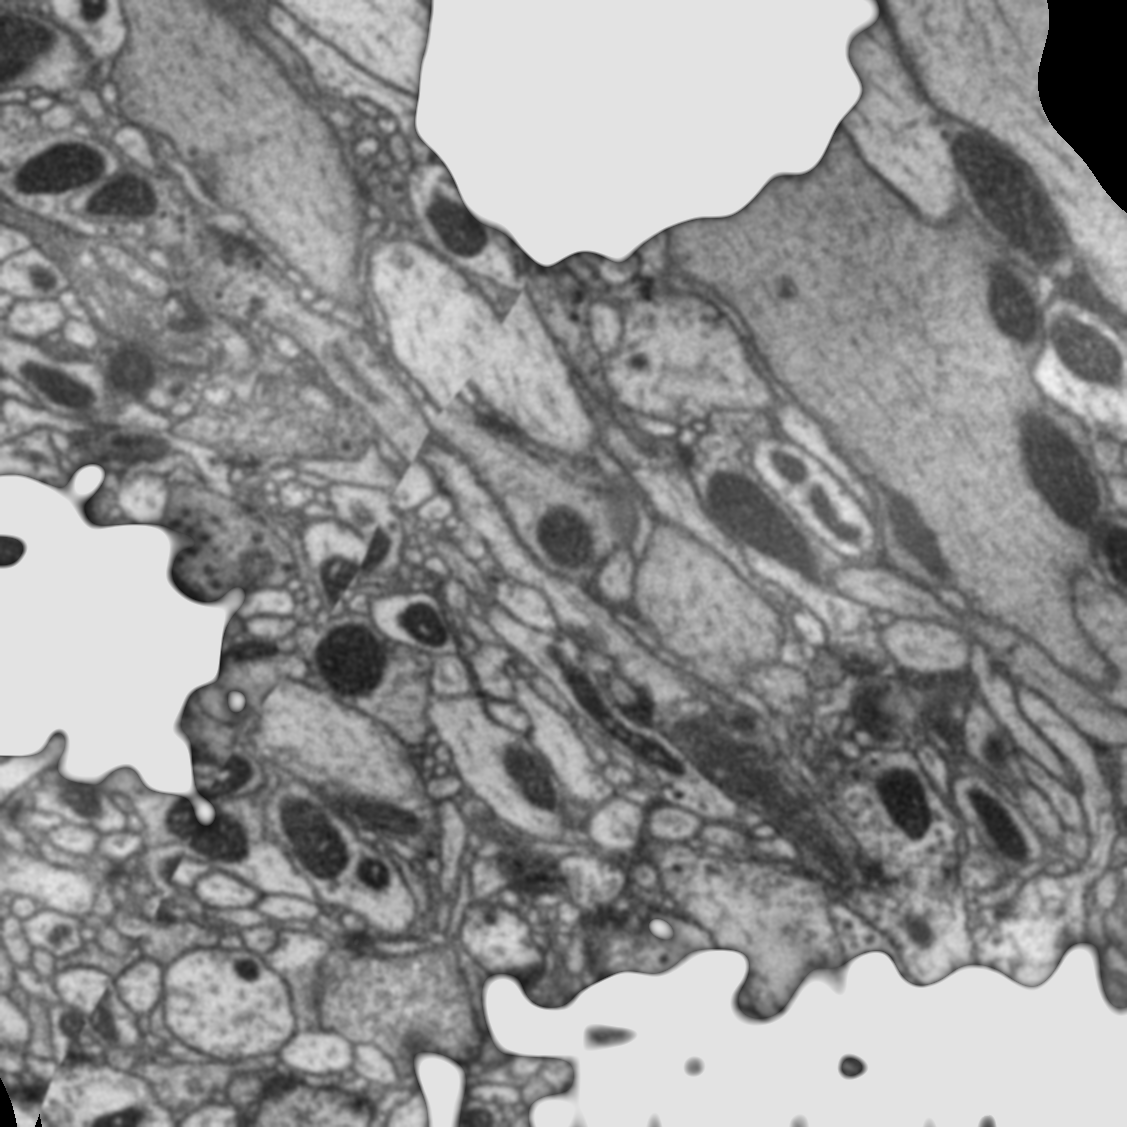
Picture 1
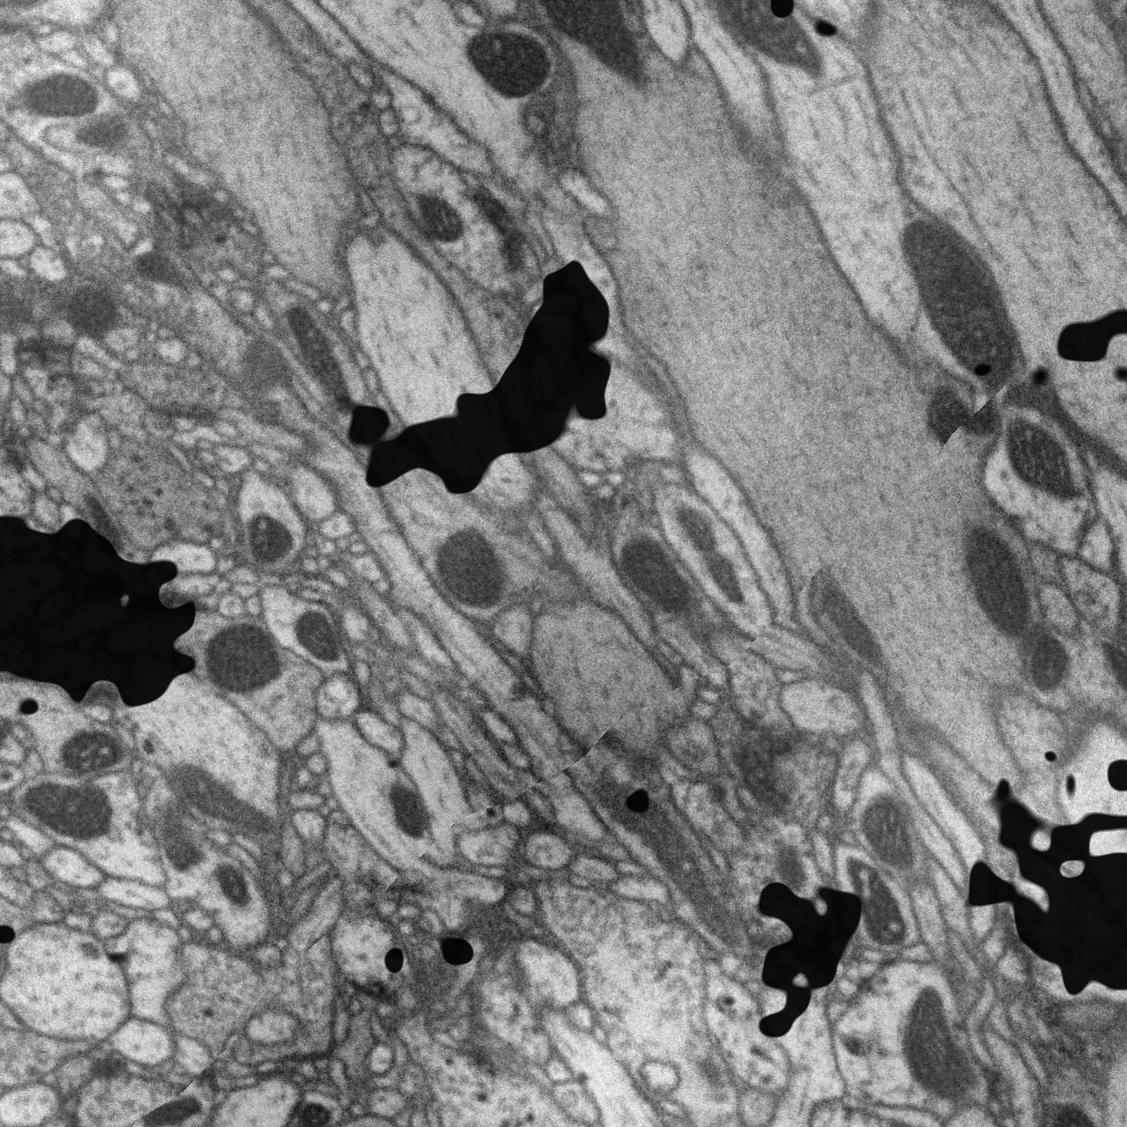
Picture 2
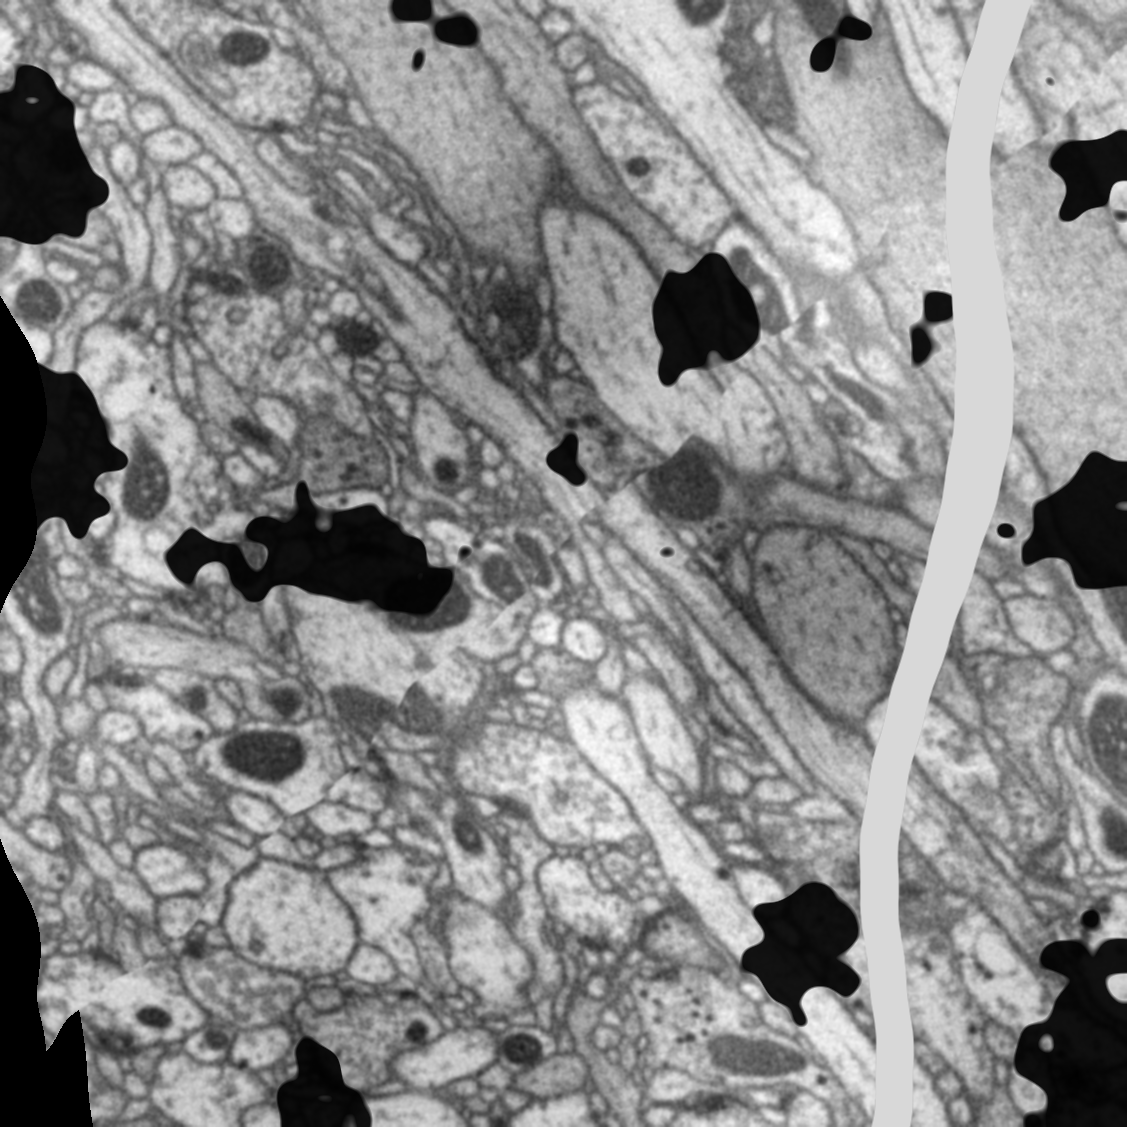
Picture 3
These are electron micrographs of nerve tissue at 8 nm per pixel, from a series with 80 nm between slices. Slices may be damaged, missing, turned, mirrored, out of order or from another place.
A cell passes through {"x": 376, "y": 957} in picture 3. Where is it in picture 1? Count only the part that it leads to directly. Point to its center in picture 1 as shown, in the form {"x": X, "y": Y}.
{"x": 316, "y": 1052}

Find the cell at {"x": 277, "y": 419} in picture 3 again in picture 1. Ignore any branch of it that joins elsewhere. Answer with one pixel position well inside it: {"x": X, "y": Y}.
{"x": 144, "y": 500}

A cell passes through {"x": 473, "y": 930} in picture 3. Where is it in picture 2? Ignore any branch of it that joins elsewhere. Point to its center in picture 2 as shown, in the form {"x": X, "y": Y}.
{"x": 270, "y": 1028}

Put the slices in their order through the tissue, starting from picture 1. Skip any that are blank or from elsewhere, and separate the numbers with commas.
1, 2, 3

